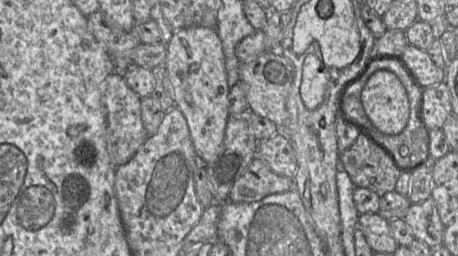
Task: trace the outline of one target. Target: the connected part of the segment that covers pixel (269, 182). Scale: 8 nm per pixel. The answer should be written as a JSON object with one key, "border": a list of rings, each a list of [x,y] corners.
{"border":[[[255,157],[246,172],[234,183],[229,202],[252,203],[272,195],[294,189],[292,178],[273,172],[260,158]]]}

